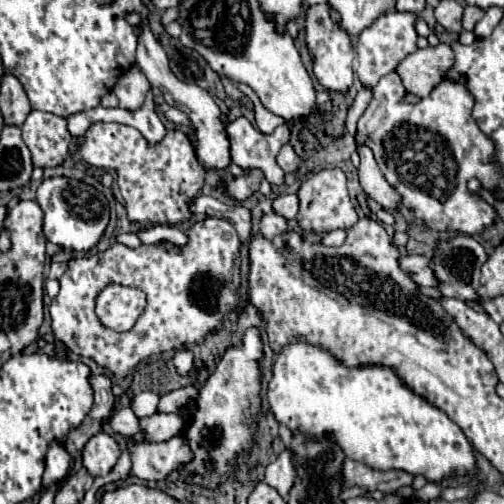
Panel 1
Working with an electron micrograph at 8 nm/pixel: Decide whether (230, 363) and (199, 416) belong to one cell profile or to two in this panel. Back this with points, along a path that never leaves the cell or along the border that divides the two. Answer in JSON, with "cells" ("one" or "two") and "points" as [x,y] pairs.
{"cells":"one","points":[[211,390]]}

